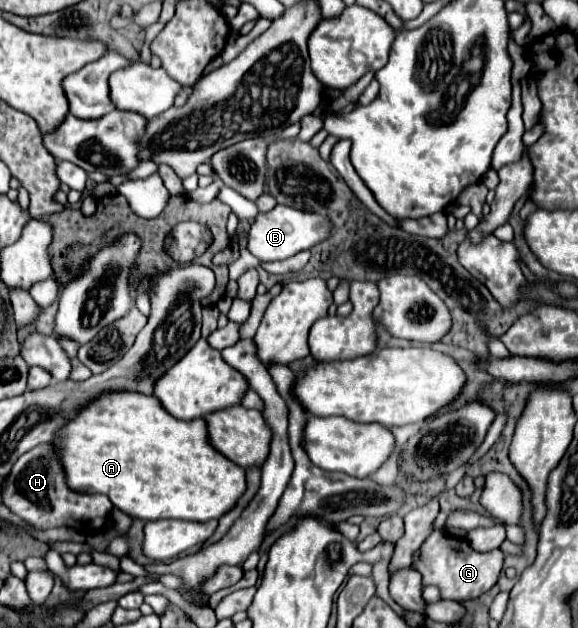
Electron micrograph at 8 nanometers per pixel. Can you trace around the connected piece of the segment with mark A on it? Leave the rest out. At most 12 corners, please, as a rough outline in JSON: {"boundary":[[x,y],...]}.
{"boundary":[[154,395],[70,419],[66,485],[130,517],[220,519],[244,469]]}

